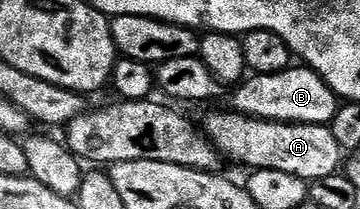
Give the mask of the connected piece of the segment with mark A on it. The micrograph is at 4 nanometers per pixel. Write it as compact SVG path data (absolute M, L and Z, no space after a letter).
M228 109L212 112L206 119L204 130L219 155L245 169L280 169L280 173L292 173L313 181L339 174L344 163L343 149L336 141L333 130L326 125L264 120Z

